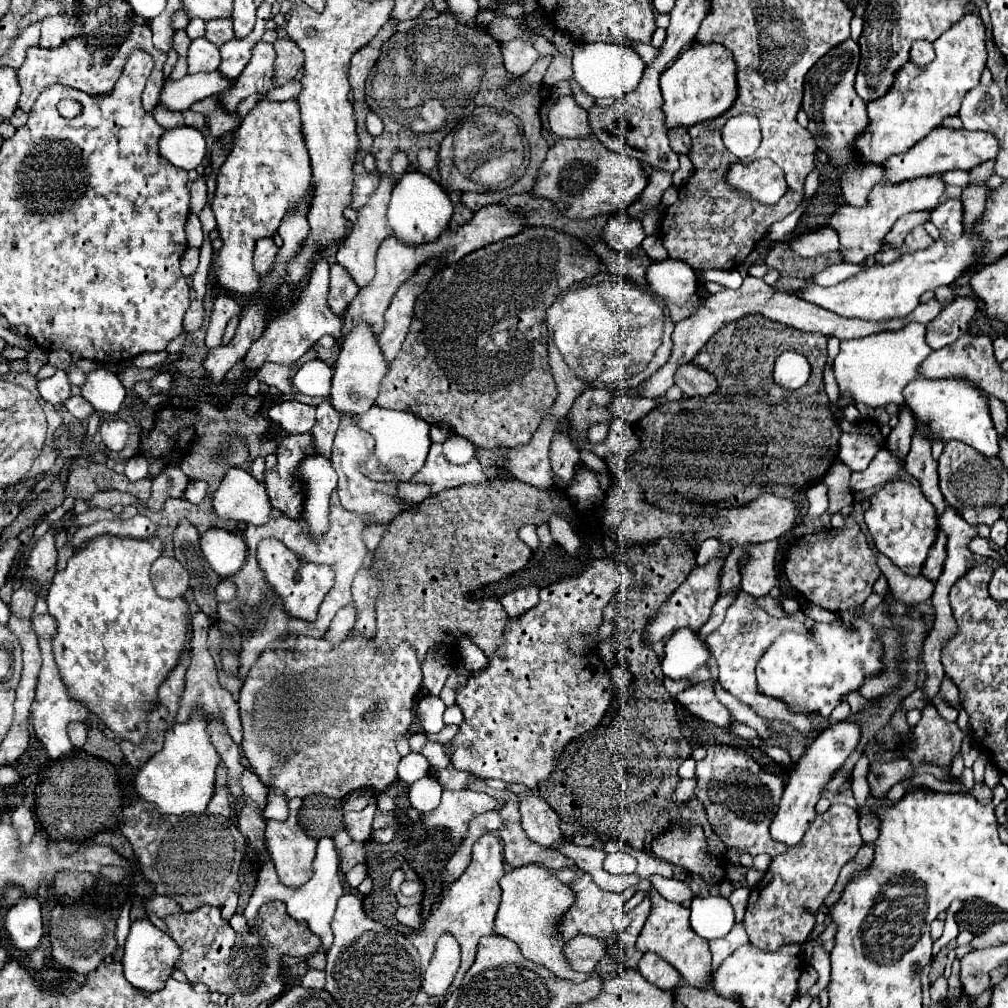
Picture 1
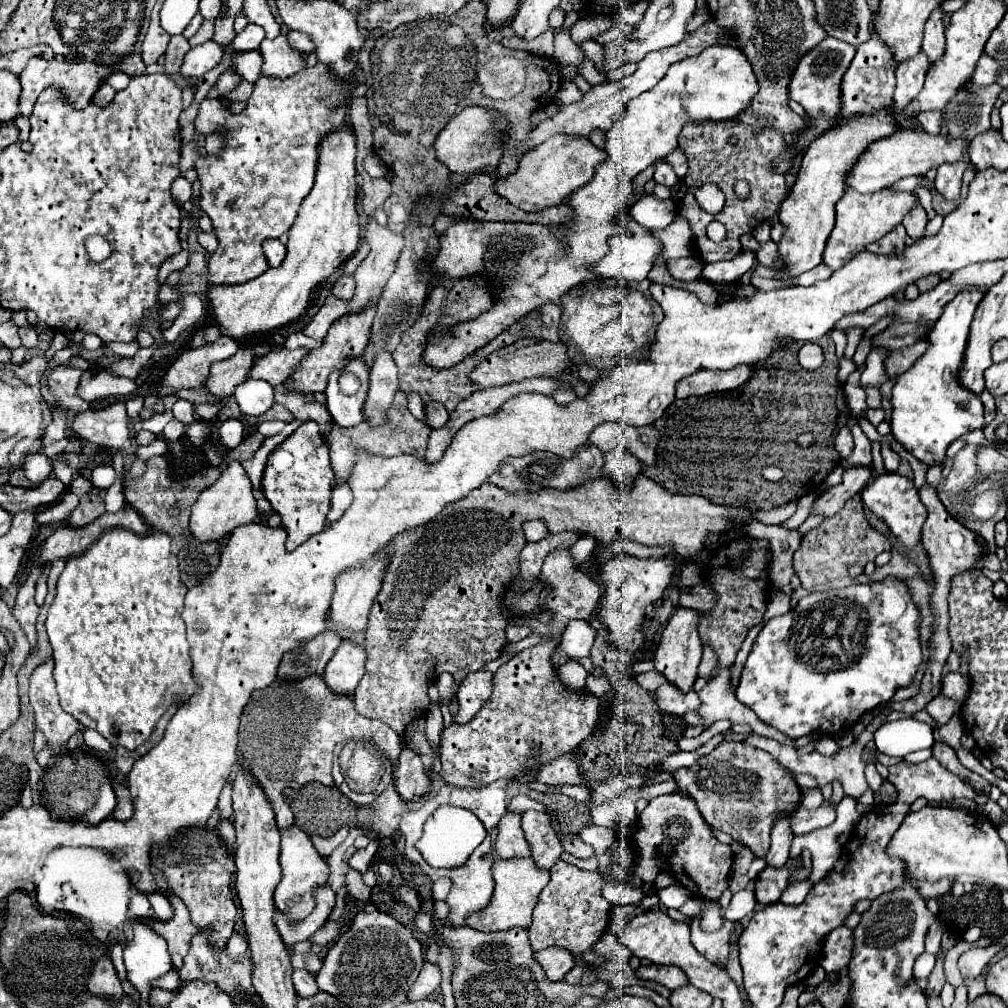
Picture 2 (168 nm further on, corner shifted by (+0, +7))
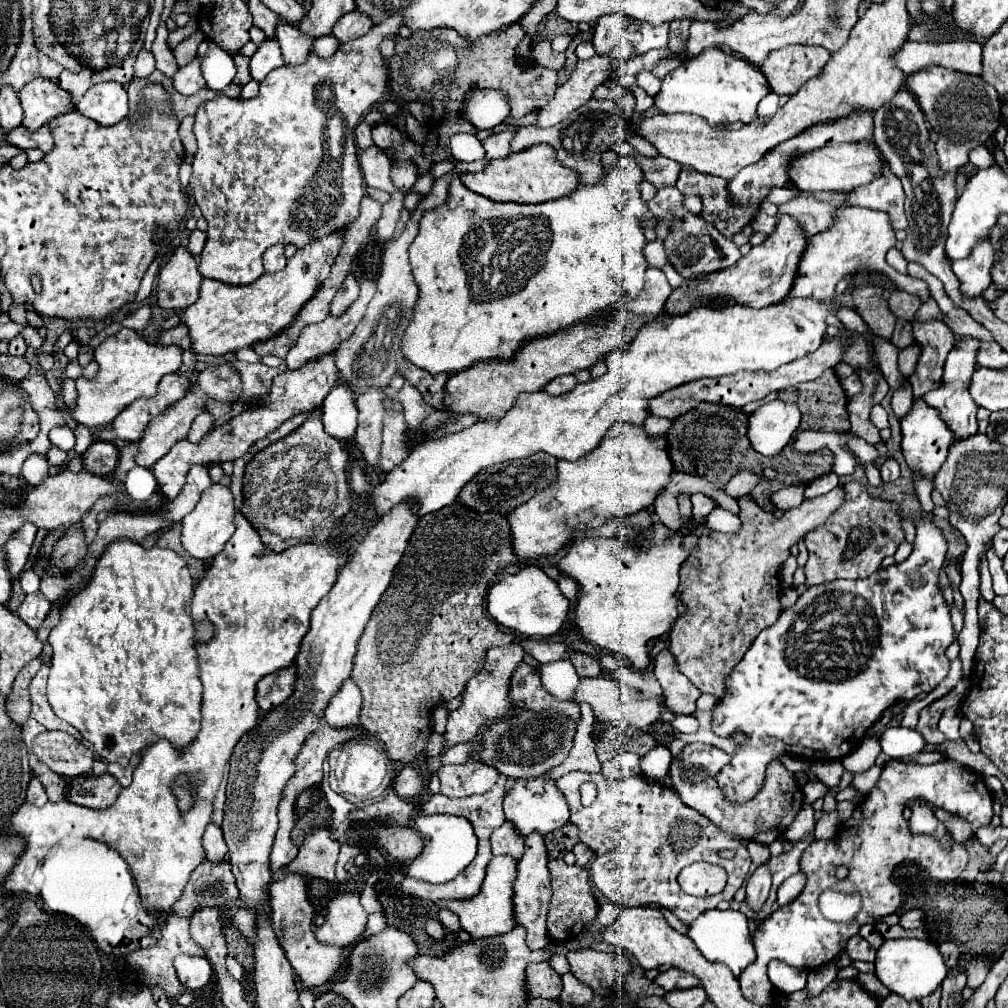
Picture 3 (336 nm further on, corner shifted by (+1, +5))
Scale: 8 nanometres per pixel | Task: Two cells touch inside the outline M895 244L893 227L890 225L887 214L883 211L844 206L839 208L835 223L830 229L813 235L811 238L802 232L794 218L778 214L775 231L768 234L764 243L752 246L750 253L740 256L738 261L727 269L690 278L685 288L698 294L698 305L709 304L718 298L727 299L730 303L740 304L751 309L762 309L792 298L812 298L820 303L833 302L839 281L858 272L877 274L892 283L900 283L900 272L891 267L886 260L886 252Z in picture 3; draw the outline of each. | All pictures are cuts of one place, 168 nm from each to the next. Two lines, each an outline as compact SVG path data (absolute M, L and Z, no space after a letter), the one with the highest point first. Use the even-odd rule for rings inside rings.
M863 207L839 208L835 223L830 229L806 240L802 258L795 268L794 283L781 302L792 298L812 298L820 303L833 302L837 284L855 273L877 274L892 283L900 283L900 272L886 260L886 252L896 244L893 227L887 214Z
M778 214L775 231L768 234L764 243L752 246L750 253L740 256L738 261L727 269L690 278L685 288L698 294L698 305L709 304L719 298L751 309L769 307L781 302L783 296L790 291L791 283L794 283L795 268L798 268L803 247L806 247L808 239L809 236L802 232L794 218Z

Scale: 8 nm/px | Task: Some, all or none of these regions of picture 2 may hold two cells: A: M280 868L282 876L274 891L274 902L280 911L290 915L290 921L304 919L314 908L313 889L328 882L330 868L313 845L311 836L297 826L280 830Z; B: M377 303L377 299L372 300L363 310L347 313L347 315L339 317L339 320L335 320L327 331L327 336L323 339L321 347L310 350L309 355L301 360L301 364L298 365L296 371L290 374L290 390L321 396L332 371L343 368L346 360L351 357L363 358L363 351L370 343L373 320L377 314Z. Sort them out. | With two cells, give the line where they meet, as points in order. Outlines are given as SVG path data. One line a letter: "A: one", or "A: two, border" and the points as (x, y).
A: one
B: one

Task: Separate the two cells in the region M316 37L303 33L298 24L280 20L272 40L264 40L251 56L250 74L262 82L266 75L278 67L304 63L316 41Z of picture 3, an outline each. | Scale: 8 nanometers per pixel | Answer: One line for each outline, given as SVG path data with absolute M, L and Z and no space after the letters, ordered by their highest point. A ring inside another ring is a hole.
M280 20L276 27L274 37L280 45L286 66L304 63L317 39L300 31L298 24L282 20Z
M277 39L264 40L251 56L250 74L255 81L262 82L266 75L278 67L284 66L282 51Z

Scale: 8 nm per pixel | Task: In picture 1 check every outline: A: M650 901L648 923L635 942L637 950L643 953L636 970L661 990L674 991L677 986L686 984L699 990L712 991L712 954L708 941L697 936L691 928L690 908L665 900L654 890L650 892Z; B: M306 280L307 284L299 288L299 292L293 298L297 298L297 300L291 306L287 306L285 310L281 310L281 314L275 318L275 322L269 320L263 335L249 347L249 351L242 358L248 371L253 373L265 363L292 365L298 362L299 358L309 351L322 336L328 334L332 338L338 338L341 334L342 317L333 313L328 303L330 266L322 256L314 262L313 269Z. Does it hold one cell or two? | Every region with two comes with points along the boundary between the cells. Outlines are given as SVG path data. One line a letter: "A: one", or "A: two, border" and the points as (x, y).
A: two, border (643, 953), (646, 951), (657, 953), (678, 972), (683, 983)
B: one

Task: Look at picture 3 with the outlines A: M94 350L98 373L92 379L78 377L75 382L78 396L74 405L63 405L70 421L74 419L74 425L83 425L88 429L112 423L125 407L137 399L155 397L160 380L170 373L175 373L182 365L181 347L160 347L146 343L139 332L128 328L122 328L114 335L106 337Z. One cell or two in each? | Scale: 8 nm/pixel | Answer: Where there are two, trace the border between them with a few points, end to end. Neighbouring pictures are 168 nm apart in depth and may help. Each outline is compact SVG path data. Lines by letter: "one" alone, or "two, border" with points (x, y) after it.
A: one

